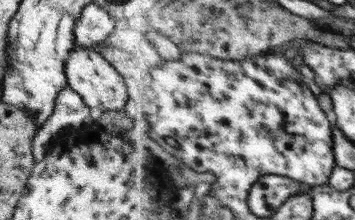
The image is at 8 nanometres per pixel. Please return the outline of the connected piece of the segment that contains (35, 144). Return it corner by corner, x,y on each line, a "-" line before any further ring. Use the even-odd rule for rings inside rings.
67,87
55,96
53,111
47,120
36,129
31,142
33,160
41,161
47,153
49,140
56,132
66,126
80,127
91,124
88,107
81,101
79,94

